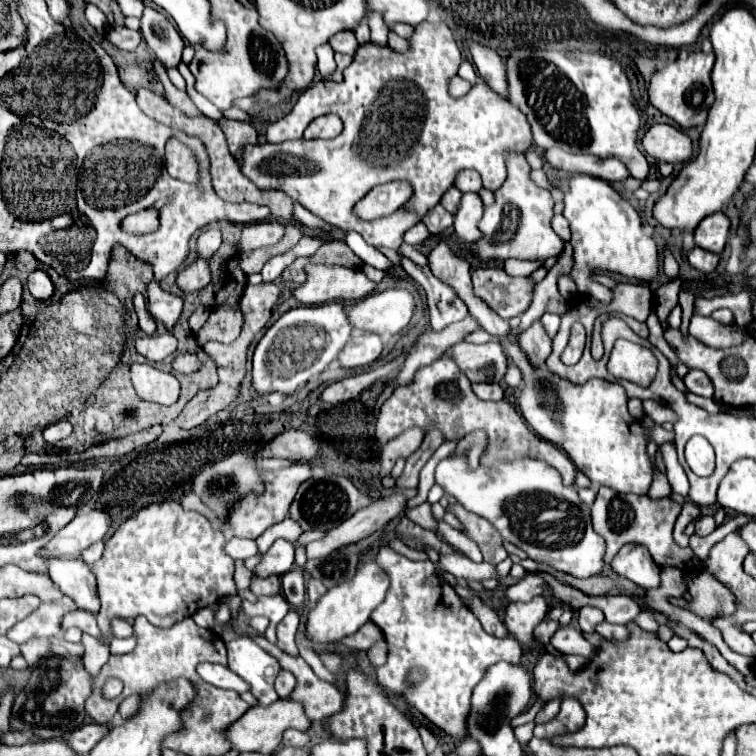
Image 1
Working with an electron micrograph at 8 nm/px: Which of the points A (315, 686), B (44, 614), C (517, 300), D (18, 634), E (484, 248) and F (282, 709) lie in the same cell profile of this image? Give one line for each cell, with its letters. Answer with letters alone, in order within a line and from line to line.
A
B D
C
E
F

